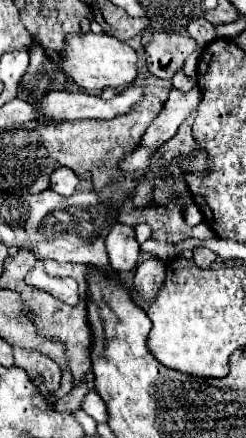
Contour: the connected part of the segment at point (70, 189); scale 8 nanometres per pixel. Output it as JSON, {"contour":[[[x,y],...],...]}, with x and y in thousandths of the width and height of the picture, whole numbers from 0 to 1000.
{"contour":[[[240,381],[207,395],[207,432],[256,450],[289,450],[321,427],[321,404],[272,386],[272,381]]]}

